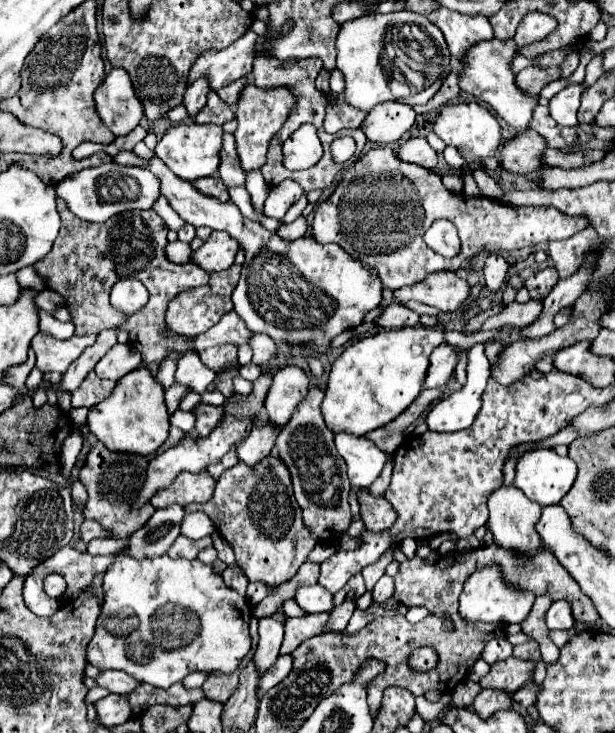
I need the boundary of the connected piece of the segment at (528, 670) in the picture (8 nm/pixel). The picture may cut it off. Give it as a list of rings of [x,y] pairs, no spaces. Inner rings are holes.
[[[510,657],[506,661],[498,661],[490,667],[490,673],[480,679],[480,685],[484,689],[500,689],[506,693],[514,693],[520,687],[524,687],[526,681],[532,679],[534,673],[534,661],[520,661],[516,657]]]

